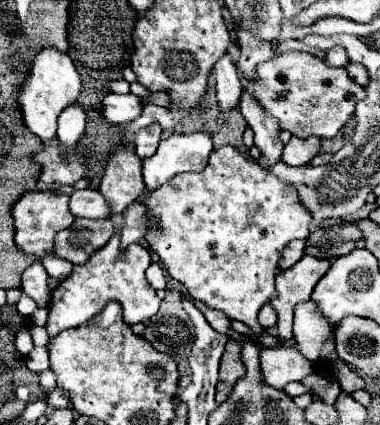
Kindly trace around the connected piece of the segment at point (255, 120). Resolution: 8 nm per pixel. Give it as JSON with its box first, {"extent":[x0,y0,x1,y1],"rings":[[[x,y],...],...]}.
{"extent":[238,90,284,168],"rings":[[[246,90],[242,92],[238,106],[248,126],[254,130],[254,144],[268,160],[266,166],[272,168],[272,164],[280,160],[284,148],[284,144],[280,142],[280,126],[276,124],[276,120],[272,120],[272,116],[268,116],[268,112],[264,112],[264,108],[260,108],[260,104],[256,104],[256,98],[252,98]]]}

